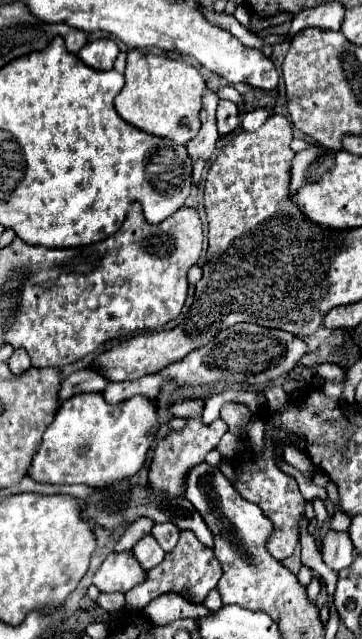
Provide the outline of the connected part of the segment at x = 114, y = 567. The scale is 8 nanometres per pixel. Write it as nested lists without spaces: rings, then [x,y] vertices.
[[[132,552],[110,554],[104,564],[94,574],[94,584],[100,592],[122,592],[126,594],[130,588],[144,580],[146,572],[140,568]]]

